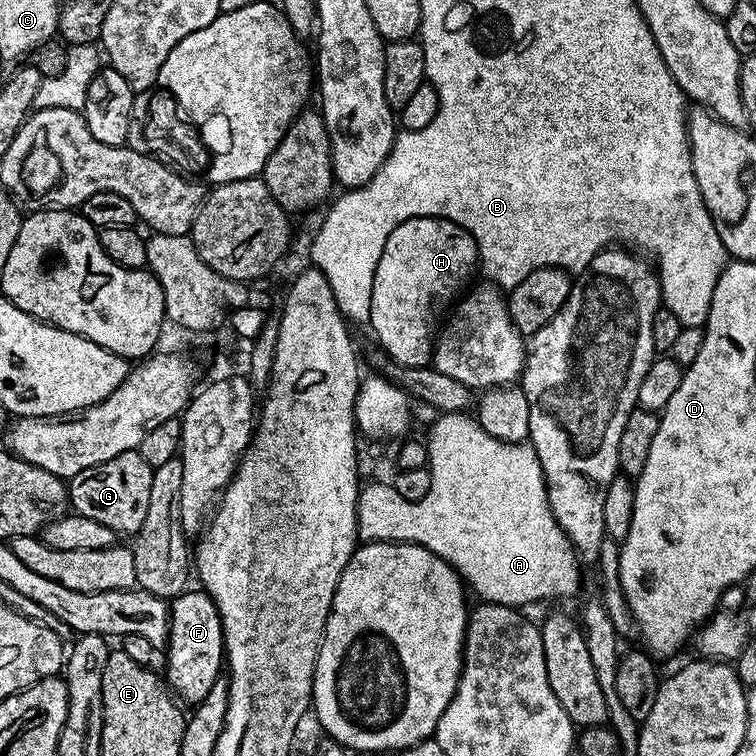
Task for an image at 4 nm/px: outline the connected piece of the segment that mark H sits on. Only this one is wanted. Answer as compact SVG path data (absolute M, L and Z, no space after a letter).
M415 216L397 226L386 238L378 270L374 270L368 319L389 361L411 368L431 365L436 337L477 268L476 243L462 226L438 216Z

